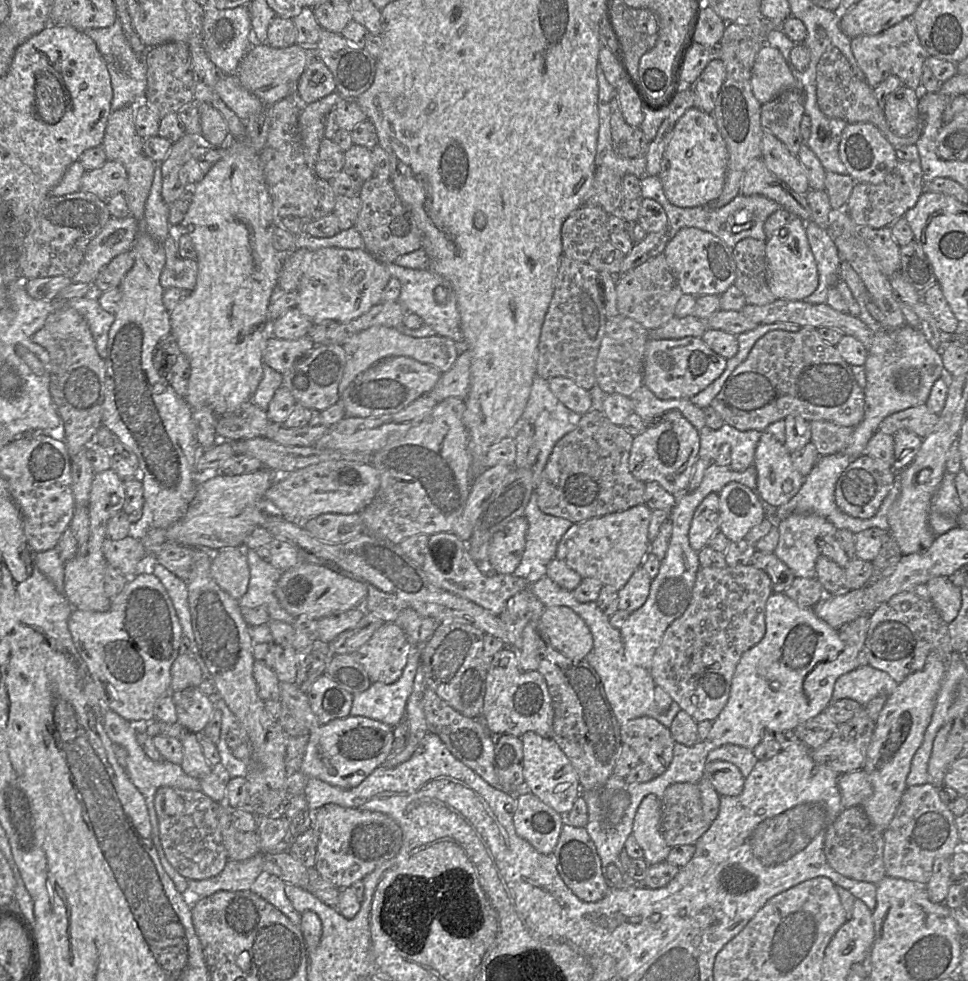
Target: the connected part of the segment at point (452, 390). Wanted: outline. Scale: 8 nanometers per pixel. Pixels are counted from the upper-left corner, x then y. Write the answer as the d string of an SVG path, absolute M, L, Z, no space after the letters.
M469 348L459 350L452 367L441 374L438 382L427 393L437 403L449 397L465 399L470 389L471 351Z

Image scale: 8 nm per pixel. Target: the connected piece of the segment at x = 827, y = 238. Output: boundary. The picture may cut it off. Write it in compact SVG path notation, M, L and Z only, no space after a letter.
M804 221L809 246L816 261L819 282L816 290L803 301L810 304L826 303L827 294L840 279L841 259L832 235L814 221Z

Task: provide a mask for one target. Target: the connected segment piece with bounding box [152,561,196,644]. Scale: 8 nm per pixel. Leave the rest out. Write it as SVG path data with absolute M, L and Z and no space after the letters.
M154 561L153 575L155 575L163 584L168 596L170 597L179 623L182 628L182 639L187 638L190 641L196 641L188 603L187 582L181 580L165 567Z

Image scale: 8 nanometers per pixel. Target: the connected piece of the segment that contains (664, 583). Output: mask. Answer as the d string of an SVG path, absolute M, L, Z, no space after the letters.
M715 462L710 463L701 484L694 491L678 495L676 504L670 512L672 534L669 545L664 558L660 561L659 571L651 581L649 595L645 603L631 612L619 628L626 657L632 664L650 669L664 632L687 609L692 598L696 575L700 569L698 552L692 549L689 543L689 529L694 512L708 494L719 493L730 482L741 483L756 491L756 468L752 465L744 471L734 471L730 466L720 467Z

